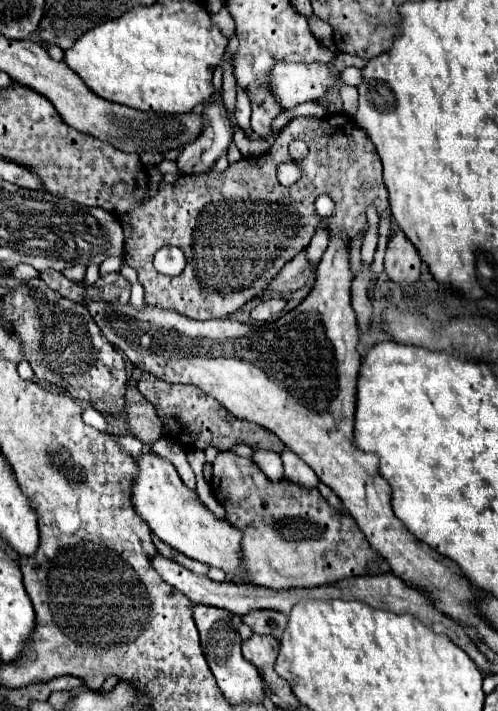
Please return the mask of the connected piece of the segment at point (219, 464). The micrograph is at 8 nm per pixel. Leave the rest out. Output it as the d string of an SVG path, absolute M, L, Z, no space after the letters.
M222 451L214 459L210 489L216 501L226 509L226 521L242 531L242 567L246 571L244 581L250 585L274 591L320 587L340 579L364 575L366 567L372 561L380 559L378 553L370 547L364 533L352 521L352 517L332 509L328 501L318 493L318 489L304 489L284 479L272 483L252 463L252 459L244 459L234 451Z

